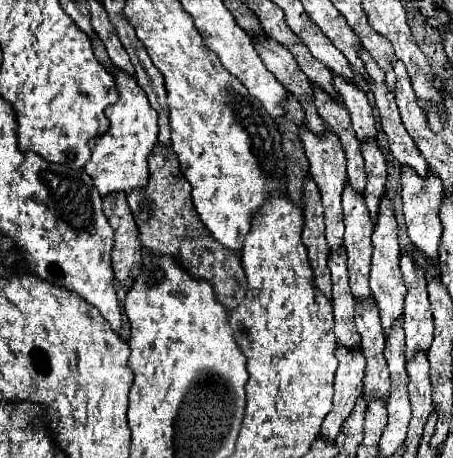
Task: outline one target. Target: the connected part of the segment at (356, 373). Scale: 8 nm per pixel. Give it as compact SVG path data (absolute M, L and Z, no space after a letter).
M338 344L336 358L338 358L340 364L338 364L338 372L336 372L336 378L334 378L334 406L332 406L332 412L324 418L322 432L320 432L322 438L332 440L332 442L334 442L334 438L338 436L342 422L344 422L344 420L348 418L348 414L352 412L356 398L362 394L362 386L364 386L364 384L362 384L362 378L364 378L364 368L366 368L366 364L364 364L364 354L362 354L360 350L348 352L348 348L340 348L340 344Z

